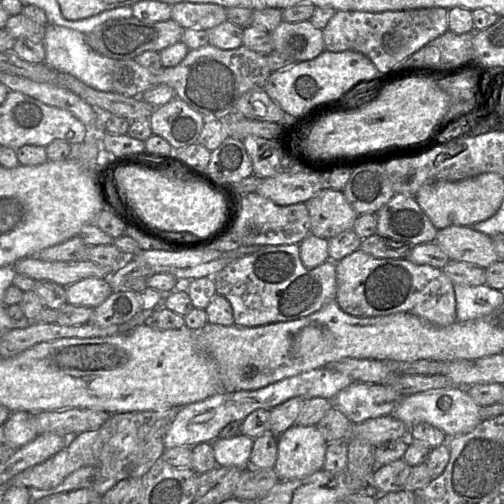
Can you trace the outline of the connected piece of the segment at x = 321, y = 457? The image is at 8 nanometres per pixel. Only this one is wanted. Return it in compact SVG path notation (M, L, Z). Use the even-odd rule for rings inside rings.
M294 425L277 441L274 470L281 481L305 478L323 469L329 442L316 426Z

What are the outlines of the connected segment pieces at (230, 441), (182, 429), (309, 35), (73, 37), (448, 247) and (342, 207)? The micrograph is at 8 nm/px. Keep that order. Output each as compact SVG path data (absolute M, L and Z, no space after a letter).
M238 434L232 438L216 439L211 443L217 464L223 467L247 469L253 448L254 439Z
M322 367L322 368L313 369L311 371L302 372L300 374L282 379L278 382L275 382L273 384L270 384L270 385L268 385L264 388L260 388L260 389L257 389L257 390L236 391L236 392L224 392L224 391L218 392L218 393L216 393L216 394L204 399L204 400L201 400L201 401L198 401L198 402L194 402L192 404L183 406L179 410L179 412L177 413L173 423L171 424L170 428L168 429L168 431L167 431L167 433L164 437L164 446L165 446L166 449L172 449L172 448L181 447L181 446L195 446L195 445L200 444L200 443L211 443L219 435L221 430L224 427L226 427L229 423L231 423L231 422L241 423L247 416L249 416L254 411L257 411L257 410L271 410L272 408L274 408L274 407L276 407L280 404L283 404L286 401L288 401L292 398L295 398L295 397L302 397L306 400L312 399L312 398L325 398L325 399L332 400L340 390L348 387L352 383L362 383L362 382L353 382L353 380L350 377L348 377L344 374L332 371L332 370L330 370L326 367Z
M282 21L270 33L274 50L292 57L295 61L311 60L324 48L323 31L311 21Z
M47 24L42 42L46 50L45 64L55 70L73 75L96 90L113 91L112 73L116 60L94 52L87 45L82 32L55 24Z
M451 225L437 231L434 242L451 261L461 261L487 268L499 260L493 240L471 226Z
M326 185L305 204L310 217L310 233L319 238L330 239L352 230L358 217L343 191Z

